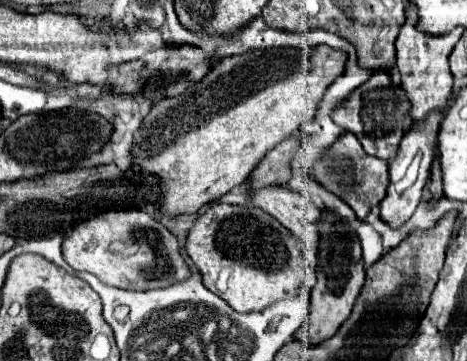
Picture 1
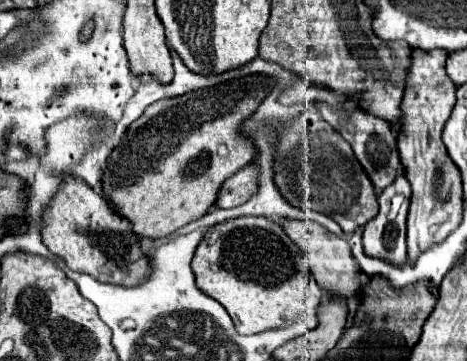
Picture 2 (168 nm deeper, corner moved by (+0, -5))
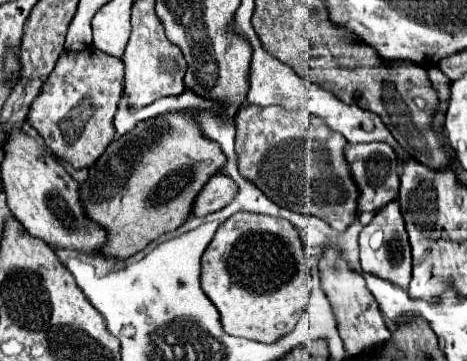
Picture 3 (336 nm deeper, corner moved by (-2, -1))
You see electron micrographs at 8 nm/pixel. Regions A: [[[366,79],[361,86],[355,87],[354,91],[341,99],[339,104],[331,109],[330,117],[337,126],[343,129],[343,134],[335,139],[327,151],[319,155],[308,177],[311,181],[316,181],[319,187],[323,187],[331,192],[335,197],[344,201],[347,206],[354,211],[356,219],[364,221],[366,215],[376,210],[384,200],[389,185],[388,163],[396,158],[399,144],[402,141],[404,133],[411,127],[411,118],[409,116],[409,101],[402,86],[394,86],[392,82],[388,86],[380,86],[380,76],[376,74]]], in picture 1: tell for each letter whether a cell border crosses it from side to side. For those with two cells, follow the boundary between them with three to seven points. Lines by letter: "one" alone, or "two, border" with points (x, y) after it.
A: two, border (343, 131), (348, 130), (367, 154), (378, 157), (387, 163)

